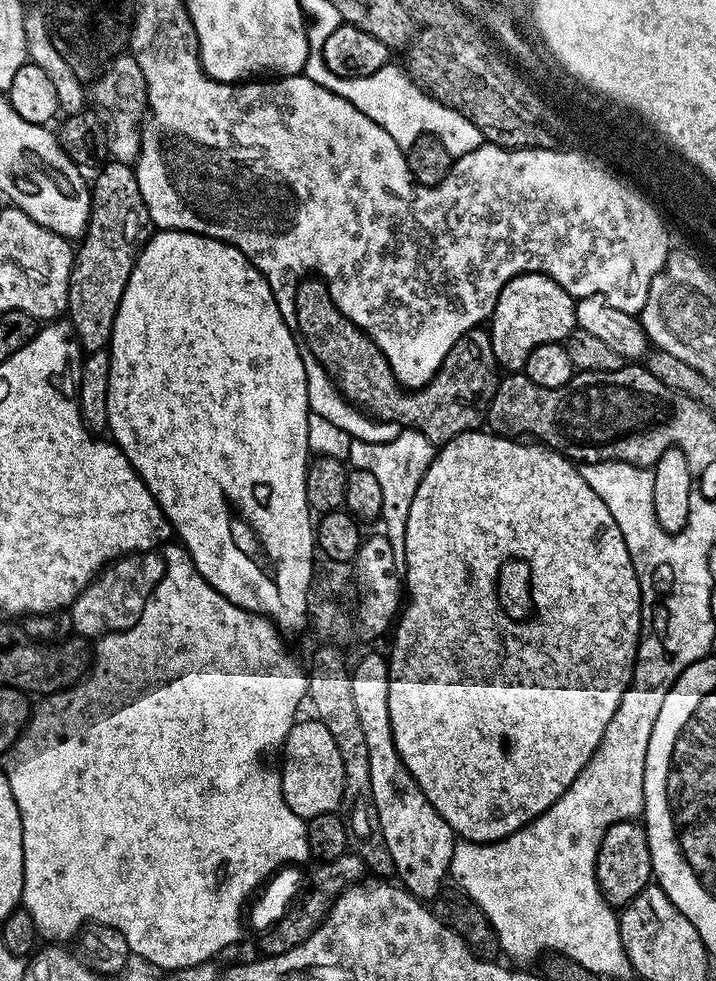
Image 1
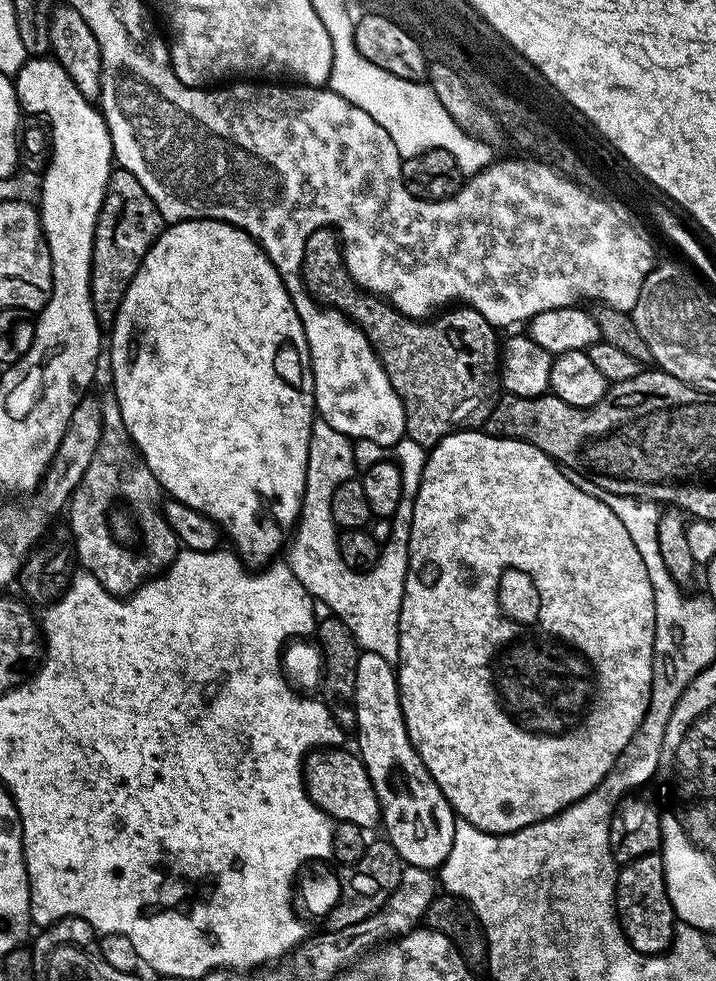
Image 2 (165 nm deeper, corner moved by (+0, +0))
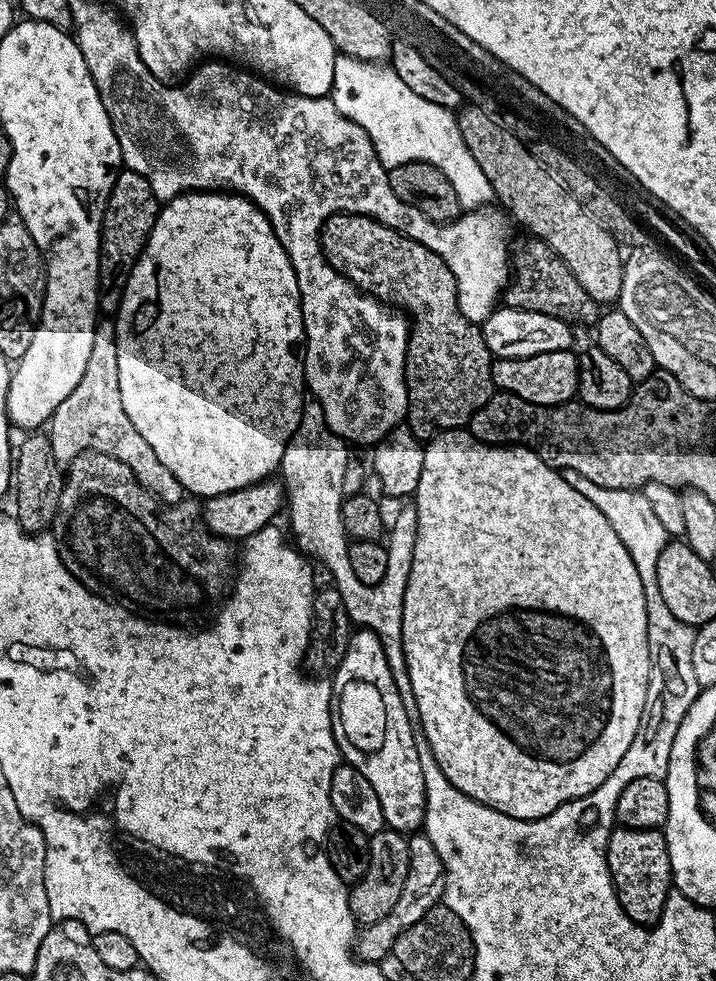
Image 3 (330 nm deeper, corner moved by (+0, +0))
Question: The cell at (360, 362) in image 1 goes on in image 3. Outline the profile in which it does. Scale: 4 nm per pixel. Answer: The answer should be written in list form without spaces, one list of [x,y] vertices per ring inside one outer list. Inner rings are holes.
[[[338,212],[326,218],[320,227],[320,246],[326,262],[335,268],[342,264],[340,248],[352,248],[356,256],[362,255],[364,248],[373,248],[376,272],[368,268],[364,276],[359,276],[349,271],[348,281],[381,304],[399,310],[410,321],[404,363],[408,391],[406,426],[422,442],[433,439],[437,433],[456,430],[452,428],[463,429],[492,396],[494,357],[486,346],[481,325],[468,320],[458,306],[456,279],[450,266],[422,242],[414,242],[414,238],[403,236],[380,220],[353,212]]]

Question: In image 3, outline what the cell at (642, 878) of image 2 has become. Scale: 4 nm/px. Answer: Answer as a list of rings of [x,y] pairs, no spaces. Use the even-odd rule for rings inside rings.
[[[613,827],[608,839],[608,869],[612,875],[612,885],[616,888],[616,897],[622,906],[622,910],[635,924],[651,926],[660,919],[662,910],[668,901],[669,892],[673,891],[672,867],[670,866],[670,854],[668,843],[663,831],[658,828],[626,828]]]

